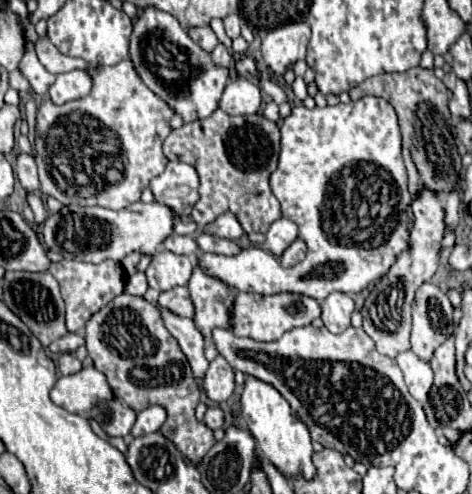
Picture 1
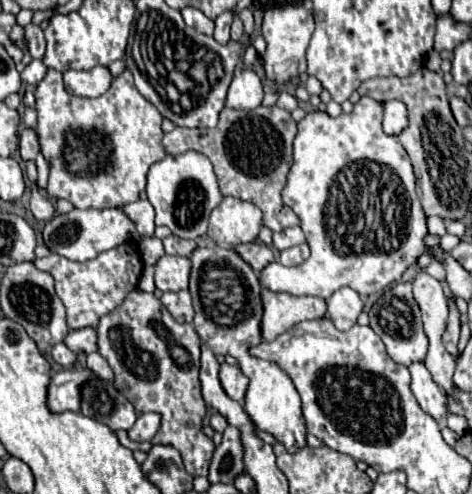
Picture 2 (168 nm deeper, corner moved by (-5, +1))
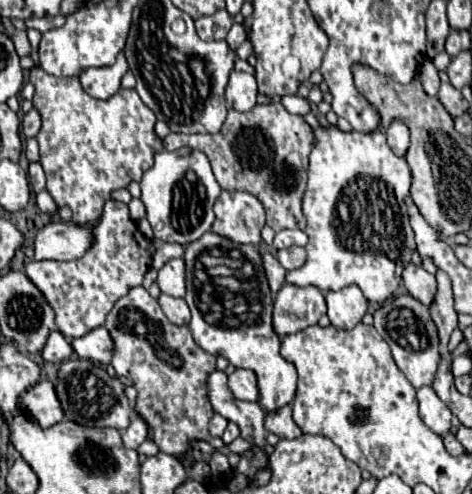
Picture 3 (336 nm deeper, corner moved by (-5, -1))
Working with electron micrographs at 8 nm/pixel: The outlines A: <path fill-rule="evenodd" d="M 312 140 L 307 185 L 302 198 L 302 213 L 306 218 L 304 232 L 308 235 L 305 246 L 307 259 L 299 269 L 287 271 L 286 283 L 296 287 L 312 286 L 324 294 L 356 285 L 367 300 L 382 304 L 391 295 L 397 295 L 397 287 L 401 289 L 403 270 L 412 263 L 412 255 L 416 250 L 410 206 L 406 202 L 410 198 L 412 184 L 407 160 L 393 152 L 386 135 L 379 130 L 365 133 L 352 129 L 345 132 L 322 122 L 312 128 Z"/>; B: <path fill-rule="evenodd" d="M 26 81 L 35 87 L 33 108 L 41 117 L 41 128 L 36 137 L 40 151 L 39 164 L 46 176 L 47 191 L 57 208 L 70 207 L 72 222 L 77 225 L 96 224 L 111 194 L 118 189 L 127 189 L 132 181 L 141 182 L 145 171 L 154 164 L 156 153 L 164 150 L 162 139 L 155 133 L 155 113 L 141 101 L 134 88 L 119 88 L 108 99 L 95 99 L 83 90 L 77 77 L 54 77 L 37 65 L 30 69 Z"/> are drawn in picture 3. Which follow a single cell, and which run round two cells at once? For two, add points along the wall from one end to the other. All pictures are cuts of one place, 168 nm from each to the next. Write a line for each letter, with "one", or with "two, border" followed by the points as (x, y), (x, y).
A: one
B: one

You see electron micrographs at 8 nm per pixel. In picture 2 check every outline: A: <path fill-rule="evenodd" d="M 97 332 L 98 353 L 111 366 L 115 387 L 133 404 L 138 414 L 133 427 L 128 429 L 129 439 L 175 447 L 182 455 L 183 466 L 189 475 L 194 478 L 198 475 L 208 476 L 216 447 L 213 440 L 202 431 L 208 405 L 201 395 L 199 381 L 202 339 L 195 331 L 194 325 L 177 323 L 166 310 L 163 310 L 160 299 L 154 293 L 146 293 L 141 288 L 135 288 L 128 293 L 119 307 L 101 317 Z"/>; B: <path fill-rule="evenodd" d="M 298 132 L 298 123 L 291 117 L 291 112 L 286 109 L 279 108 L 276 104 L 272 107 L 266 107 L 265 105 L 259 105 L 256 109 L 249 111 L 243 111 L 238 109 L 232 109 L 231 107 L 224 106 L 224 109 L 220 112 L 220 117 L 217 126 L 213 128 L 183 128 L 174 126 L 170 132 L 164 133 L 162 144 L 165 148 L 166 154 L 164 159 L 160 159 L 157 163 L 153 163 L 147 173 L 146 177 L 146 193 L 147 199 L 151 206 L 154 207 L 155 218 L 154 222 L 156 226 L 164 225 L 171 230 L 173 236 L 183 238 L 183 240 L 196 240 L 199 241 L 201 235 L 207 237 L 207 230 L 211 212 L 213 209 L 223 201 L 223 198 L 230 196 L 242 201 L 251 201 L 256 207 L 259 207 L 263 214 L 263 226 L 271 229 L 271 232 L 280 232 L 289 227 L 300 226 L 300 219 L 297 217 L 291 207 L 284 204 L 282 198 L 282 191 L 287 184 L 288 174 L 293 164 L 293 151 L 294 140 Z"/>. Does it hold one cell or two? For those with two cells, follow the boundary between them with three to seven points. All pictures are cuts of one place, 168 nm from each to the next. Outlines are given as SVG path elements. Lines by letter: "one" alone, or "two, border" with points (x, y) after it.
A: two, border (138, 414), (140, 412), (153, 411), (160, 416), (158, 429), (150, 441)
B: two, border (166, 154), (179, 154), (190, 149), (202, 152), (213, 167), (219, 192), (223, 197)

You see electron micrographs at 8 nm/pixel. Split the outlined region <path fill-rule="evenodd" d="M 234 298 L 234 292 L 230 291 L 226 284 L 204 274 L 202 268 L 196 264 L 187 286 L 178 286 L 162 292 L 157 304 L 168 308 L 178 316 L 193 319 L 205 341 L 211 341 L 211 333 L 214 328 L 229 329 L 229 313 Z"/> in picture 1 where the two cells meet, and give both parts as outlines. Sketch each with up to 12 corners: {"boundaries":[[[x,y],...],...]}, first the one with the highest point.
{"boundaries":[[[197,264],[187,287],[205,341],[229,329],[234,292]],[[187,286],[162,292],[159,306],[190,319],[194,303]]]}

